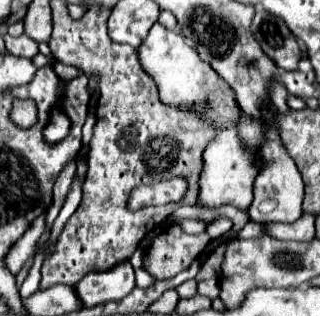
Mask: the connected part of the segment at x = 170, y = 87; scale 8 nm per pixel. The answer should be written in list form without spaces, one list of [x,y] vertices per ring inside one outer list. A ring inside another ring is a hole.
[[[155,23],[149,29],[147,39],[139,45],[137,53],[143,71],[155,81],[159,89],[161,103],[193,111],[215,127],[215,137],[203,151],[197,207],[219,209],[223,205],[233,205],[247,209],[253,201],[253,183],[259,169],[255,167],[255,153],[243,143],[239,135],[237,127],[241,123],[241,109],[231,87],[223,83],[225,79],[219,79],[219,73],[215,73],[213,67],[185,43],[185,37],[181,33],[175,33],[161,23]]]

